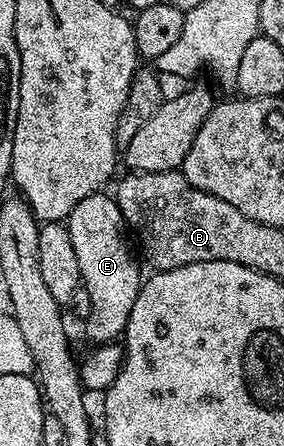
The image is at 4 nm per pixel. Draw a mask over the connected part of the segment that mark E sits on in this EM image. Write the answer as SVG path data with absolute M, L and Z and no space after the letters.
M100 190L89 194L89 198L81 198L81 202L77 202L77 206L73 206L73 210L67 215L65 221L69 230L69 238L73 238L73 251L77 254L77 266L81 266L81 287L91 292L92 312L85 319L85 325L87 325L88 338L95 340L91 342L96 345L118 341L127 331L129 314L133 314L133 302L137 302L141 283L140 261L137 256L137 261L135 261L135 256L131 253L126 238L123 237L123 232L125 233L123 215L117 206L114 195L107 193L106 196L105 193L106 191Z

